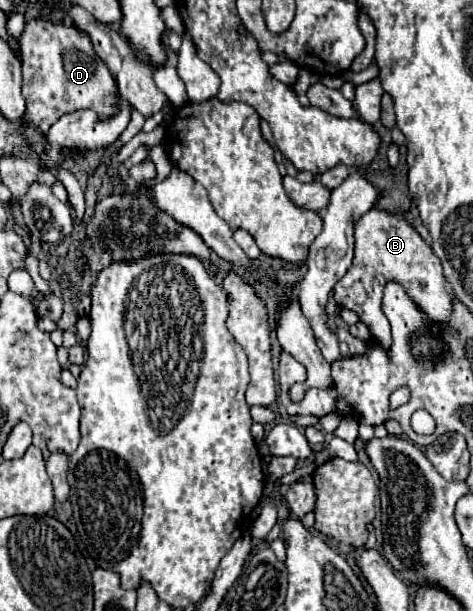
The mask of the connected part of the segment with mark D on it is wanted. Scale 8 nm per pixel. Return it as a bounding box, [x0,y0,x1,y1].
[17,16,121,134]

